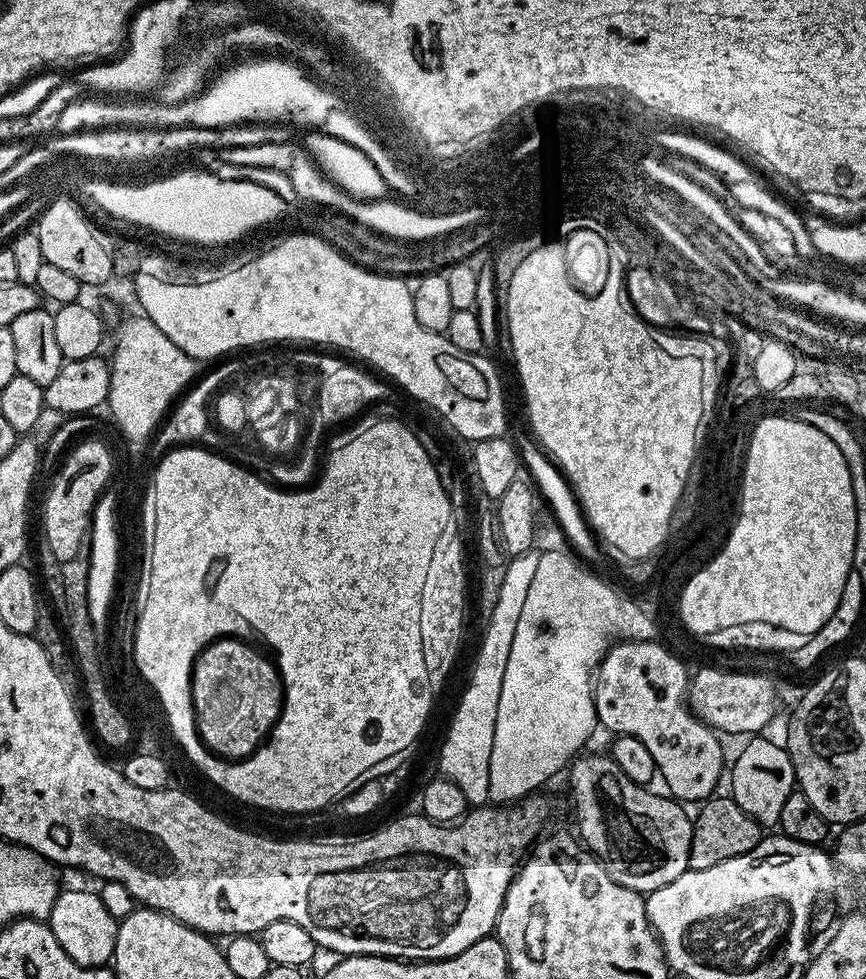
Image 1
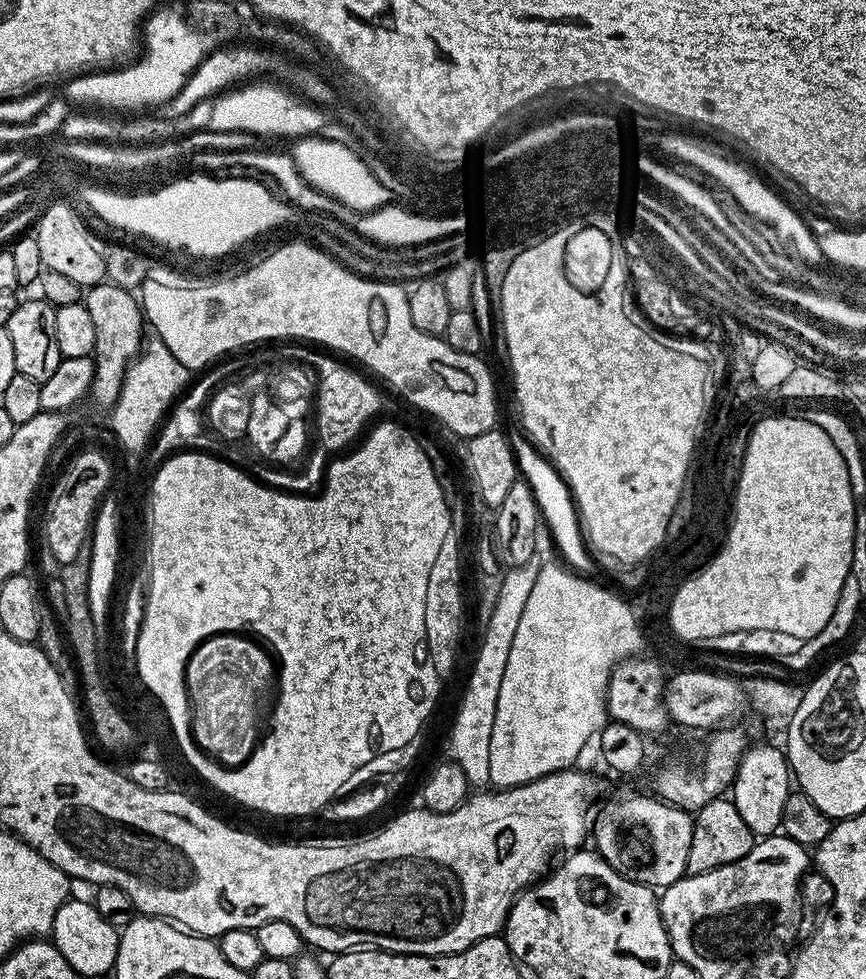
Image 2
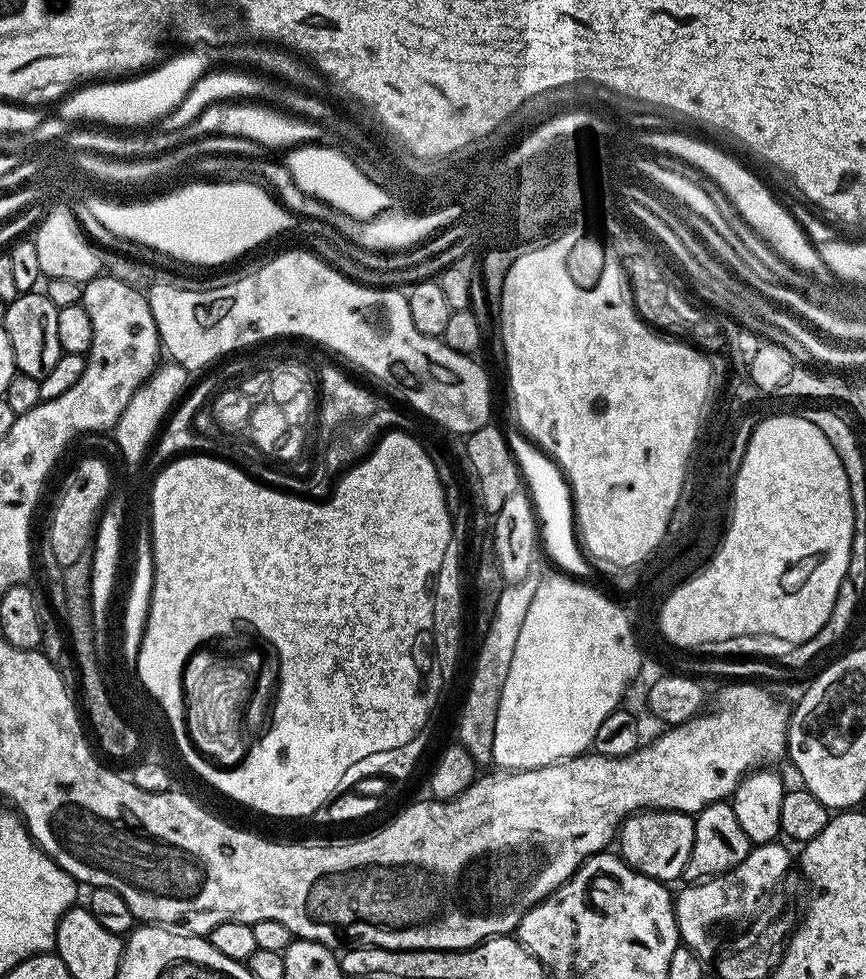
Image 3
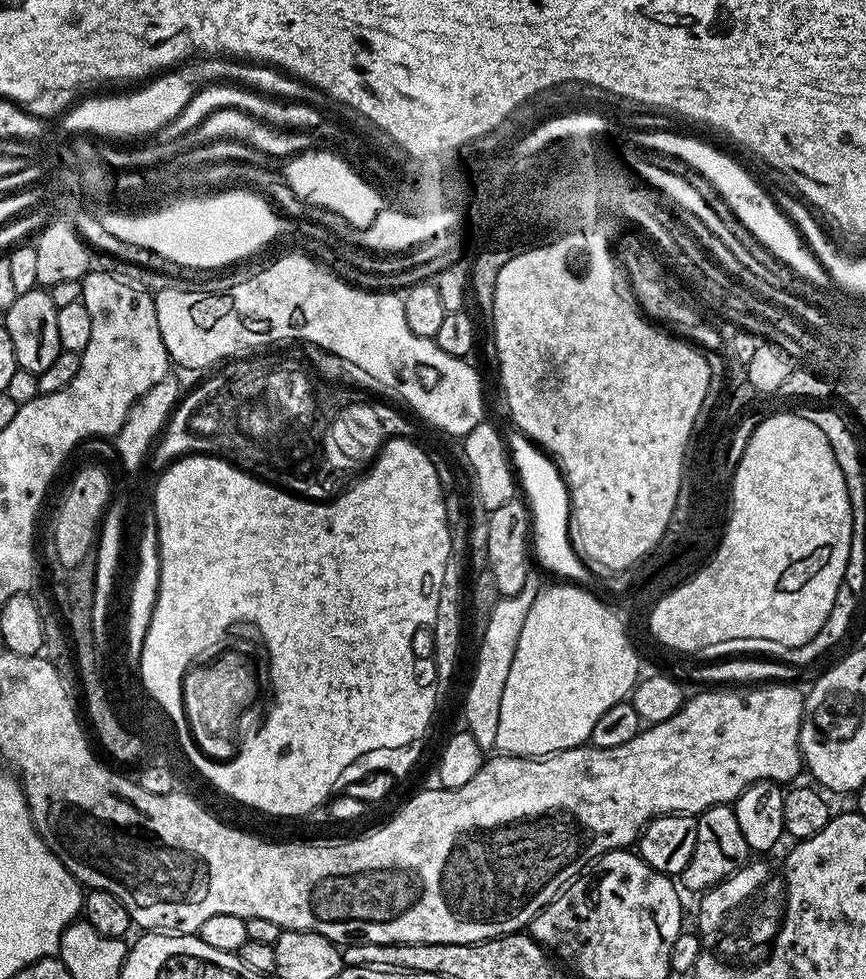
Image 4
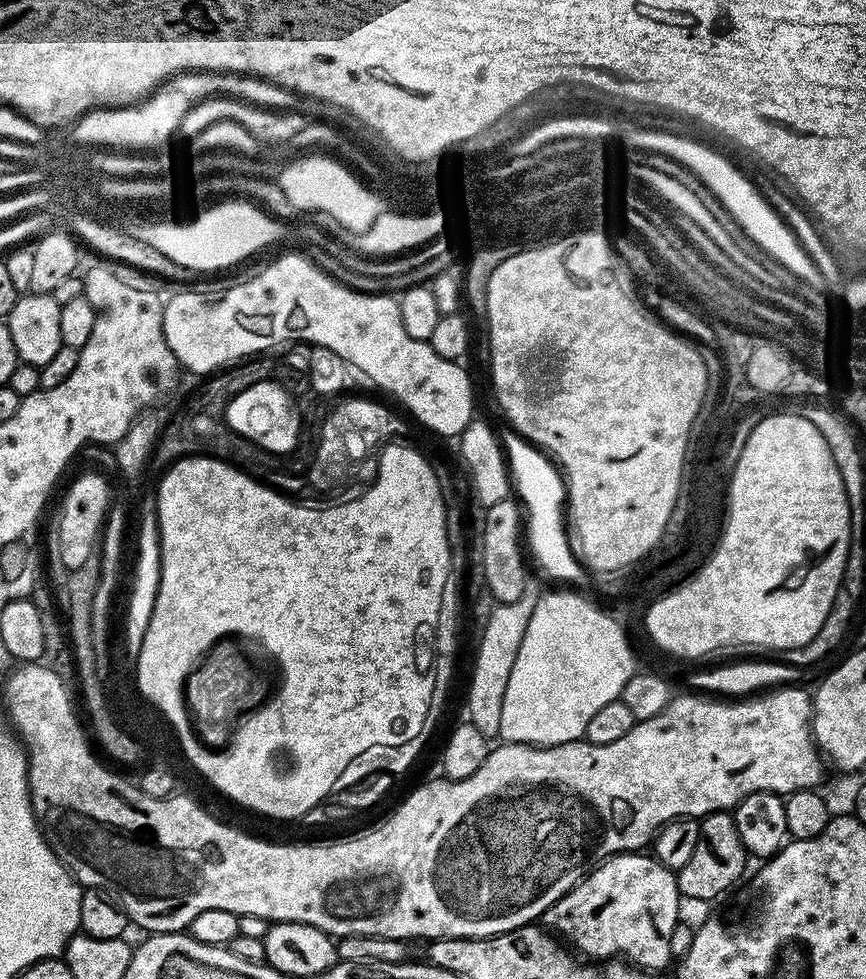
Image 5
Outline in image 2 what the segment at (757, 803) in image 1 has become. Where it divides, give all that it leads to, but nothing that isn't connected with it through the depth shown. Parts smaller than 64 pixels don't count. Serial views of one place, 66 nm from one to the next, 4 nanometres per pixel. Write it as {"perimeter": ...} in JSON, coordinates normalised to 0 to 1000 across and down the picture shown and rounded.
{"perimeter":[[[879,758],[874,764],[865,763],[845,798],[843,816],[850,822],[852,831],[857,831],[861,844],[866,844],[870,855],[881,856],[900,851],[903,840],[903,823],[912,808],[912,785],[910,774],[904,767],[894,765],[886,758]]]}

